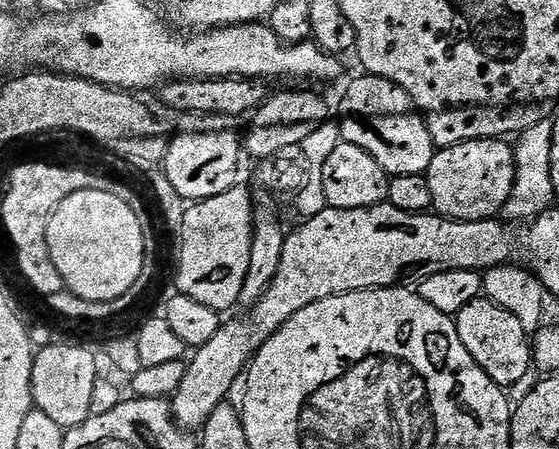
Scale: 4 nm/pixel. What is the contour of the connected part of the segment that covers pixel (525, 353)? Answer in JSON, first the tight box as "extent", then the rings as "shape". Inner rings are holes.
{"extent":[454,296,533,388],"shape":[[[481,296],[466,304],[466,308],[462,308],[462,312],[455,315],[454,321],[458,336],[462,344],[466,344],[470,356],[474,356],[486,376],[490,376],[490,380],[494,380],[500,387],[509,388],[515,382],[522,381],[527,376],[528,369],[533,369],[530,335],[522,328],[518,316],[506,312],[506,308]]]}

